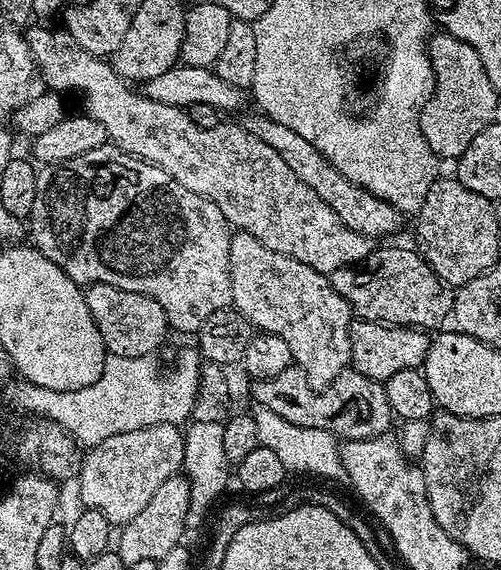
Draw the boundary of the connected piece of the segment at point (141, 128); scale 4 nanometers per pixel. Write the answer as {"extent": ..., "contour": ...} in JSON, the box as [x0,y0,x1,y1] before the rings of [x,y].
{"extent":[25,24,372,276],"contour":[[[47,24],[39,25],[43,26],[32,25],[25,37],[44,87],[51,92],[76,90],[83,94],[82,109],[88,117],[97,120],[101,128],[105,128],[110,145],[118,146],[126,154],[144,158],[157,168],[169,172],[169,176],[173,176],[177,184],[185,184],[189,192],[197,192],[197,196],[217,204],[228,226],[249,232],[249,236],[257,236],[257,240],[261,240],[265,248],[273,248],[273,252],[281,252],[301,264],[309,264],[309,268],[317,272],[330,276],[337,268],[361,263],[370,256],[372,239],[361,232],[353,232],[353,228],[345,228],[345,224],[337,220],[337,212],[333,212],[333,208],[329,208],[329,204],[325,204],[325,200],[321,200],[321,196],[317,196],[317,192],[313,192],[309,184],[297,180],[297,176],[293,176],[293,172],[286,166],[285,160],[281,160],[281,156],[277,156],[277,152],[273,152],[273,148],[269,148],[265,140],[257,140],[257,136],[250,134],[246,125],[220,124],[213,128],[197,128],[197,124],[189,120],[184,107],[157,104],[149,100],[120,78],[119,73],[111,67],[110,61],[92,58],[66,30],[50,30]]]}

